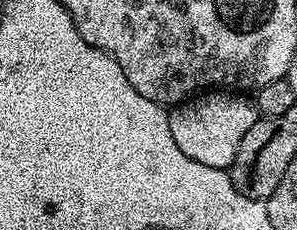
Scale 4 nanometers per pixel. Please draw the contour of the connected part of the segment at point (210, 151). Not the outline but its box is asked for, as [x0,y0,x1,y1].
[169,88,260,170]

